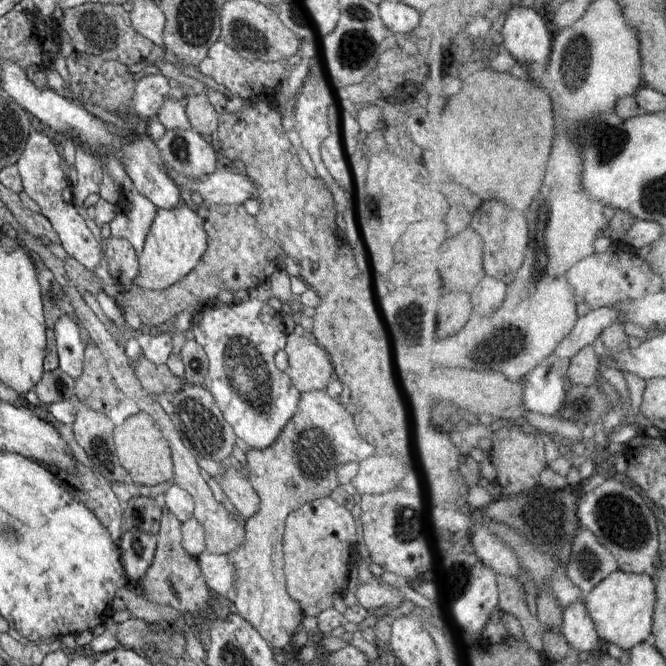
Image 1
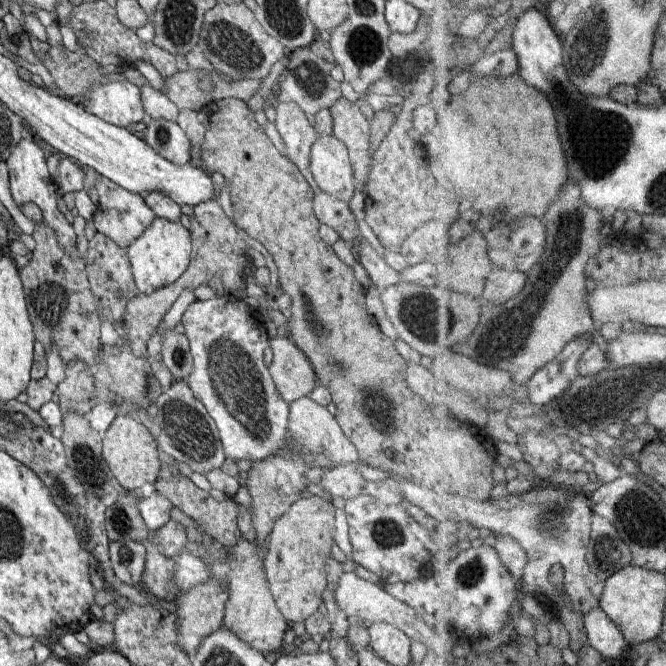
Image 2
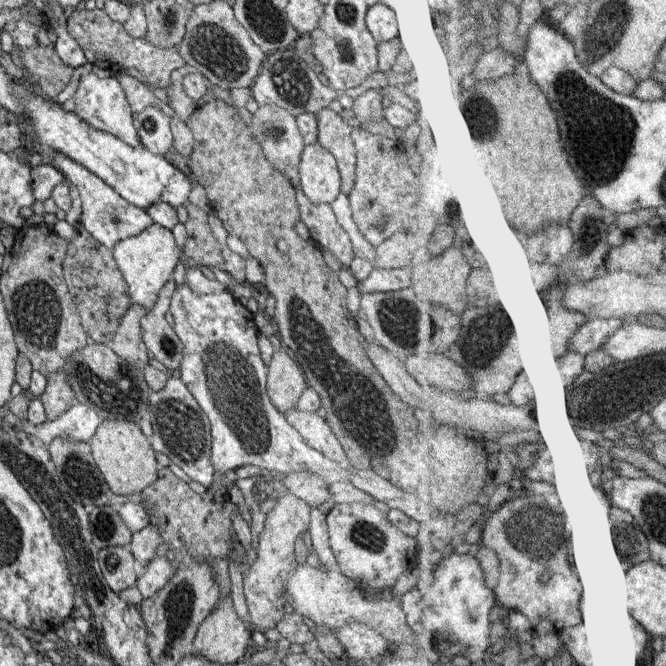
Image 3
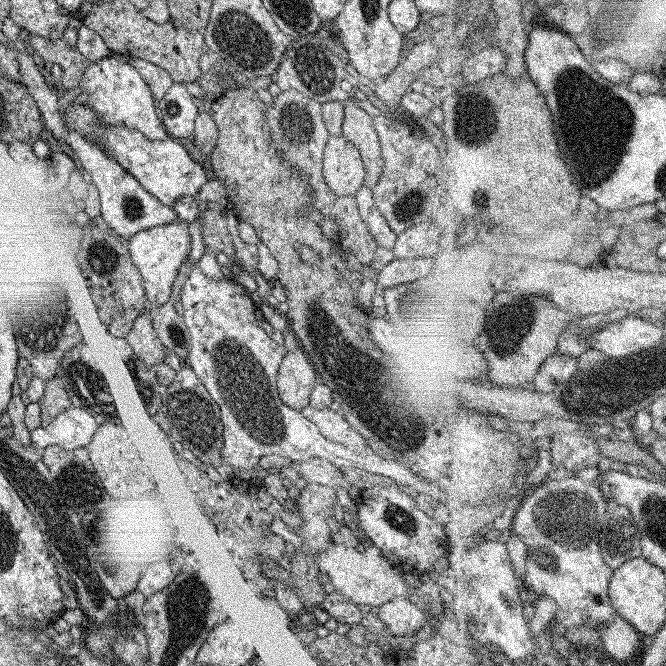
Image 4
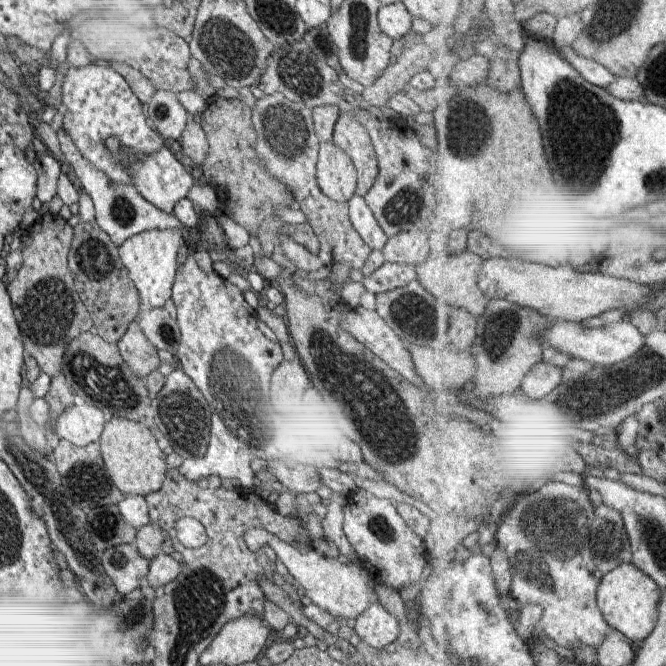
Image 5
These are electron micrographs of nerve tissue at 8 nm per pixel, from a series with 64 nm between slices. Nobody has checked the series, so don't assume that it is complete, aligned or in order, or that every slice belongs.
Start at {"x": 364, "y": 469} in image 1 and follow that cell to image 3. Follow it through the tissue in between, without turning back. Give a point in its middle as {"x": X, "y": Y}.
{"x": 312, "y": 488}

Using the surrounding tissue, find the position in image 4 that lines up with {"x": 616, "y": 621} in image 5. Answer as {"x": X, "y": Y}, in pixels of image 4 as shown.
{"x": 627, "y": 614}

